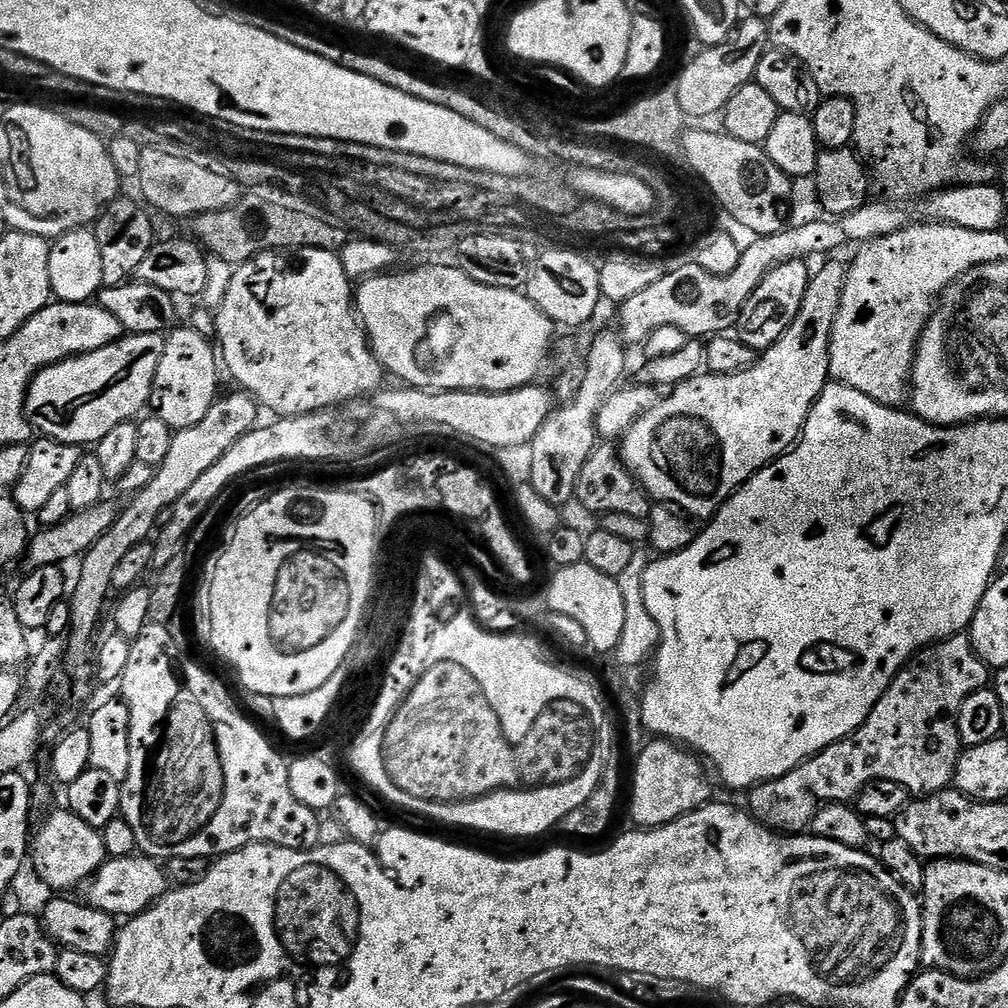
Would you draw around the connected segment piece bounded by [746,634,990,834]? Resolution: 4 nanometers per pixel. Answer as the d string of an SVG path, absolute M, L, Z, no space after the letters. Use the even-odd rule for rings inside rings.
M967 635L950 636L946 640L939 641L935 644L929 644L928 647L920 649L907 665L900 669L899 674L890 682L890 686L886 690L886 694L882 694L882 698L874 706L874 710L870 710L870 714L866 718L866 722L862 722L862 726L858 726L858 730L854 730L854 734L850 734L844 740L834 742L834 746L826 746L826 750L822 750L816 756L811 756L806 762L802 762L794 770L790 770L790 774L786 774L777 780L767 780L765 784L759 784L757 788L751 789L747 793L748 805L747 811L765 828L771 828L781 834L800 834L811 825L813 817L816 816L818 802L825 804L848 804L855 801L856 796L867 786L873 784L876 780L885 780L886 782L898 782L898 786L902 786L909 794L916 798L932 796L935 792L945 791L955 781L956 763L960 760L962 745L960 743L960 735L958 734L958 714L962 710L962 702L966 702L966 698L970 698L970 694L974 694L978 689L985 687L990 680L990 669L975 652L972 651L972 642Z

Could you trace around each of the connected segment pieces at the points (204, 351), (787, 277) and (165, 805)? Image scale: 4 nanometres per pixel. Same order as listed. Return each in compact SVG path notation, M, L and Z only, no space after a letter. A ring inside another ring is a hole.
M183 326L171 329L164 336L162 362L158 362L158 374L154 374L150 408L173 430L198 426L218 398L216 383L220 380L221 369L218 367L217 349L209 340L198 329Z
M791 260L785 264L777 264L762 278L758 290L750 294L744 303L738 325L738 338L746 346L750 346L758 354L766 351L782 334L786 334L788 327L798 318L798 310L802 310L802 298L808 289L810 268L804 260Z
M149 622L138 634L136 640L131 641L130 658L125 672L118 681L119 695L130 710L130 774L120 785L120 816L130 822L130 830L134 830L137 849L143 855L154 860L167 862L174 858L219 858L229 856L231 852L242 850L251 844L273 844L279 848L289 848L299 852L308 852L311 848L321 847L318 830L321 817L310 806L302 806L298 798L294 798L294 790L290 790L287 759L276 753L276 748L232 705L228 692L203 668L195 664L183 652L181 641L170 634L167 624L153 624Z

